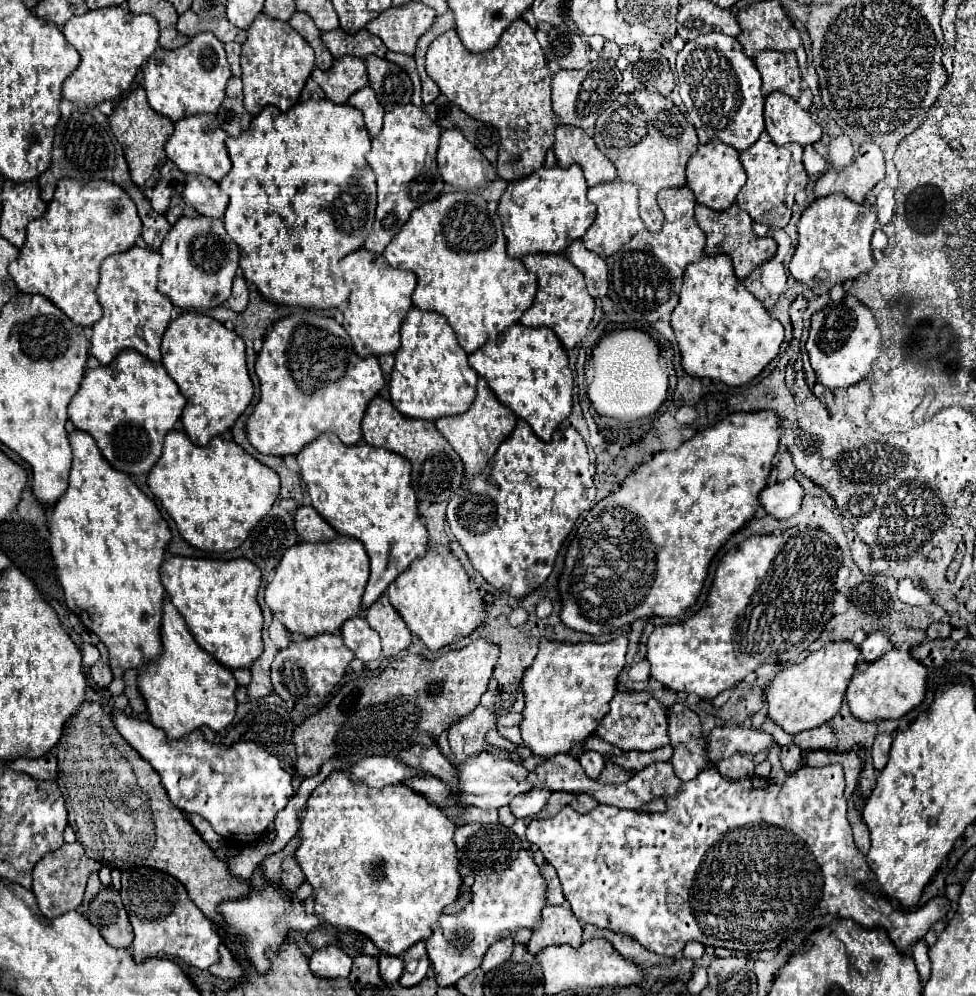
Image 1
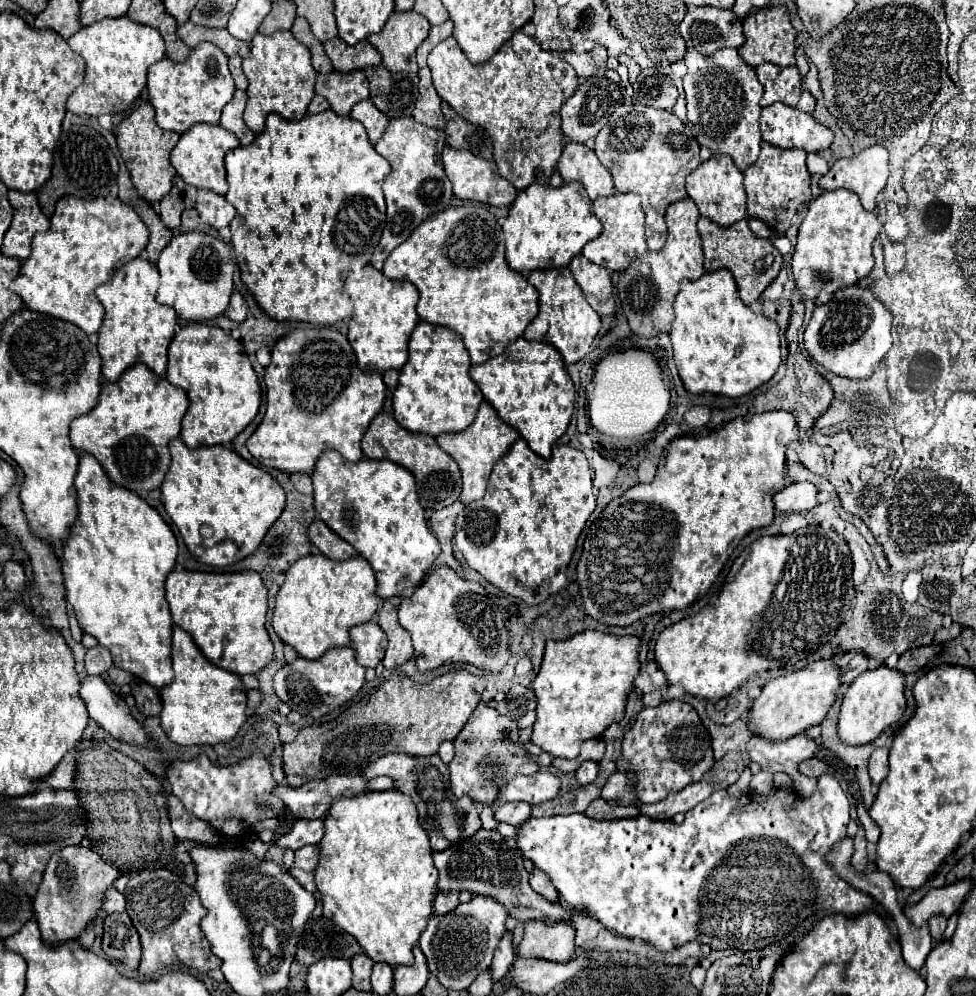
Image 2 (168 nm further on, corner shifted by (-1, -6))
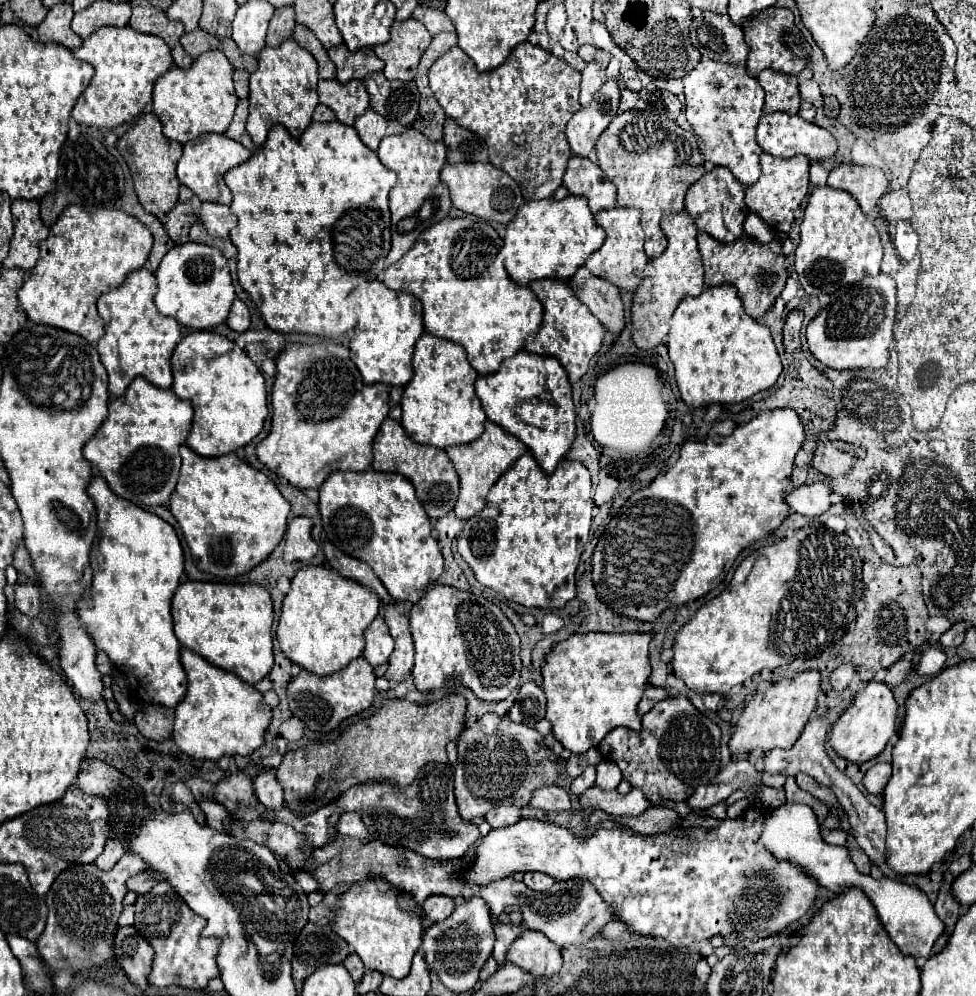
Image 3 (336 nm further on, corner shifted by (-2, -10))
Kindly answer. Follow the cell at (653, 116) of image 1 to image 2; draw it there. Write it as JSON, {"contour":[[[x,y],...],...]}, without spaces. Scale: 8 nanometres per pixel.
{"contour":[[[620,105],[596,135],[594,153],[614,177],[618,193],[636,193],[644,199],[648,249],[660,251],[666,243],[664,213],[670,203],[686,199],[684,179],[700,165],[700,145],[690,127],[672,111],[646,105]]]}

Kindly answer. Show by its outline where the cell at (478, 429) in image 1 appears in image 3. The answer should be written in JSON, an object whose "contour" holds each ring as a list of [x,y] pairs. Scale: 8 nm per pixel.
{"contour":[[[485,421],[485,431],[479,439],[471,441],[471,443],[465,443],[465,445],[453,445],[453,447],[447,447],[445,453],[447,457],[453,461],[455,469],[457,469],[457,475],[459,475],[459,481],[461,481],[461,493],[459,493],[459,499],[453,507],[455,515],[461,517],[461,519],[469,519],[473,517],[477,511],[481,511],[487,503],[487,493],[489,489],[493,487],[493,483],[501,477],[503,471],[507,471],[523,453],[527,451],[525,443],[521,443],[515,435],[509,435],[503,431],[503,427],[499,427],[497,423],[493,421]]]}

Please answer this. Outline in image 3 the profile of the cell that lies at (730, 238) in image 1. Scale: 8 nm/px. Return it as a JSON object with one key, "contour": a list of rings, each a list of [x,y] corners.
{"contour":[[[701,233],[697,241],[705,265],[705,285],[707,287],[721,285],[721,283],[735,285],[747,315],[759,319],[773,305],[775,297],[781,293],[787,279],[787,267],[785,267],[781,243],[779,241],[761,243],[749,237],[741,237],[733,243],[721,243],[707,233]]]}

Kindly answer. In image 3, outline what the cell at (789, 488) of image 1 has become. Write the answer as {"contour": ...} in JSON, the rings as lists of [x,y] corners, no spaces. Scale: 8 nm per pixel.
{"contour":[[[821,481],[811,483],[811,485],[801,485],[797,489],[793,489],[787,495],[787,505],[791,507],[793,513],[799,515],[807,515],[807,517],[815,517],[821,515],[829,509],[831,501],[829,501],[829,487]]]}

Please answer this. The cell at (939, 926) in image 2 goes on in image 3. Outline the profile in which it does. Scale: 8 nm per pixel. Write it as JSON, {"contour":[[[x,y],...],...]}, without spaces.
{"contour":[[[943,887],[943,891],[939,893],[939,897],[935,901],[935,913],[945,923],[947,931],[951,931],[955,927],[955,923],[959,919],[959,903],[953,899],[953,895],[949,893],[947,887]]]}

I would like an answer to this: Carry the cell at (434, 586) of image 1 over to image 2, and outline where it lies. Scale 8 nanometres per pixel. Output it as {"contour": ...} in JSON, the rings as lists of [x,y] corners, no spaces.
{"contour":[[[450,567],[432,569],[424,583],[412,597],[404,597],[398,609],[398,619],[404,629],[410,631],[414,643],[414,659],[422,673],[438,669],[446,663],[470,663],[490,673],[500,673],[510,657],[510,635],[504,625],[504,617],[496,605],[490,605],[488,593],[480,583],[458,577]]]}

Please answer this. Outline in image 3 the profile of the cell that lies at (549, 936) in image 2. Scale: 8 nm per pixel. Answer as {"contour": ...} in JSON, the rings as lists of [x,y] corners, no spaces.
{"contour":[[[525,929],[511,943],[507,961],[537,977],[549,977],[563,967],[563,953],[561,947],[557,947],[549,937],[541,935],[539,931]]]}

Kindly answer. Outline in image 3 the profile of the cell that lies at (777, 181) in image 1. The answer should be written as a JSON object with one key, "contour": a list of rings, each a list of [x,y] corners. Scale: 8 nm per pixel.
{"contour":[[[769,153],[761,155],[761,177],[757,183],[745,189],[745,205],[751,213],[759,215],[773,231],[789,233],[795,219],[795,211],[809,193],[809,159],[805,155],[795,155],[791,159],[773,157]]]}

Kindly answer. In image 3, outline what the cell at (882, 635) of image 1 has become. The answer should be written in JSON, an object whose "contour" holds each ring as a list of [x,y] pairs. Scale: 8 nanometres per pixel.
{"contour":[[[845,663],[845,665],[837,667],[831,673],[831,685],[833,685],[833,689],[837,689],[837,691],[847,689],[851,685],[851,681],[855,679],[855,675],[857,675],[857,671],[855,671],[855,667],[851,663]]]}

